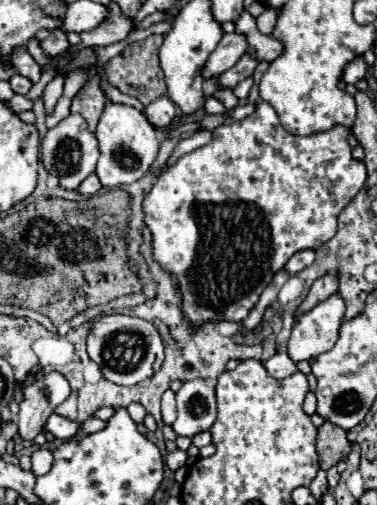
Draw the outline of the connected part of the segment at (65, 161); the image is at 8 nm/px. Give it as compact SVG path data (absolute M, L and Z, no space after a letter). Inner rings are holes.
M69 115L63 119L59 125L47 131L43 143L41 143L41 161L45 169L59 179L59 185L75 191L85 177L89 177L95 171L99 159L99 149L97 149L97 139L95 135L87 129L87 123L81 115Z

